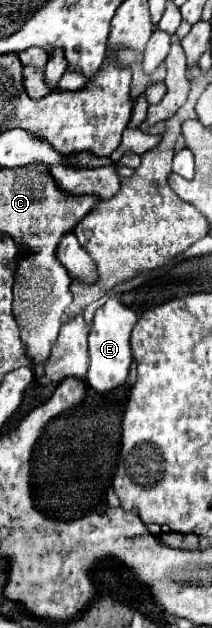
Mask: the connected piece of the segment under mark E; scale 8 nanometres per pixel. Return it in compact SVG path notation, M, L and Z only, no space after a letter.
M108 298L104 306L100 306L92 320L92 330L88 336L88 374L86 382L98 390L98 392L110 392L118 386L122 386L128 378L128 370L132 364L130 354L130 332L136 324L136 314L126 304L122 304L118 298Z

